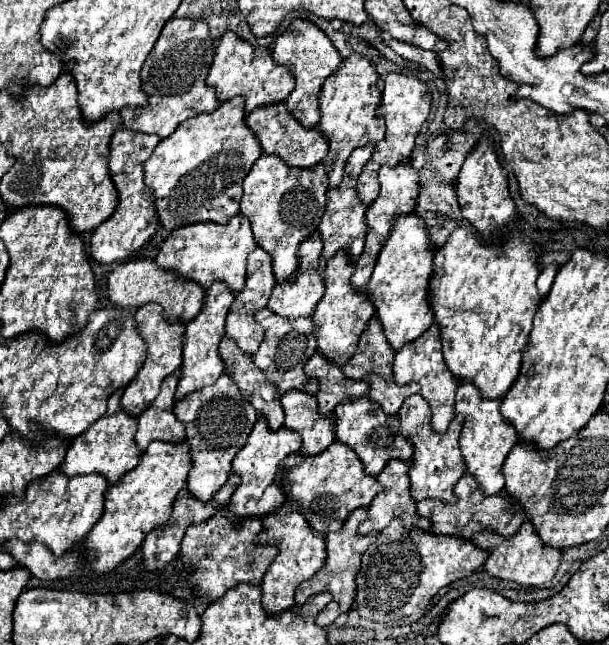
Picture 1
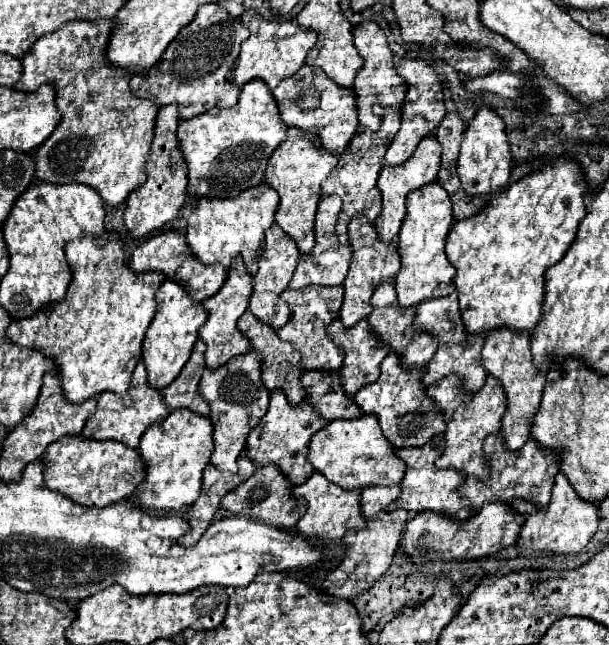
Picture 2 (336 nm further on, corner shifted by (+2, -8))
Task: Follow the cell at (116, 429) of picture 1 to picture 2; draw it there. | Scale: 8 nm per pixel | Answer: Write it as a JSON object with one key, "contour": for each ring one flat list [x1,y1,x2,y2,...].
{"contour":[[140,359,140,363,134,369,128,395,132,397,132,405,124,405,122,397,116,395,116,393,104,393,104,395,100,395,98,397,96,413,86,421,86,425,82,429,82,435,88,437,88,439,100,439,100,441,106,441,106,439,120,441,120,443,124,443,124,445,128,445,132,449,138,449,138,443,140,443,140,437,144,435,144,431,152,423,164,419,170,413,168,407,164,407,162,393,158,389,152,389,148,385,148,373,146,373,146,367,144,367,142,359]]}

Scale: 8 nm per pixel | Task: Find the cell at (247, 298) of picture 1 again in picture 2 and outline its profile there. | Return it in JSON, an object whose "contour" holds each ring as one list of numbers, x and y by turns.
{"contour":[[274,223,266,231,266,247,258,261,258,273,254,275,254,293,250,297,250,311,266,325,272,325,274,329,280,329,284,327,284,323,288,323,288,305,280,299,280,293,288,287,290,277,298,265,298,257,300,253,296,243,292,243,292,239,288,239,288,235,280,231,278,223]]}

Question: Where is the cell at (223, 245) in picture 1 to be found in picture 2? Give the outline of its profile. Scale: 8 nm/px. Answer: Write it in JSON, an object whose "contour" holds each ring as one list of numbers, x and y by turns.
{"contour":[[266,183,242,191,236,199,200,199,196,209,188,217,188,225,186,225,188,245,198,257,198,261,206,265,220,263,228,267,236,255,242,255,248,273,254,275,258,271,256,259,260,259,260,251,264,249,264,231,274,223,274,215,276,215,274,211,278,203,280,199,276,191,272,191,272,187,268,187]]}

